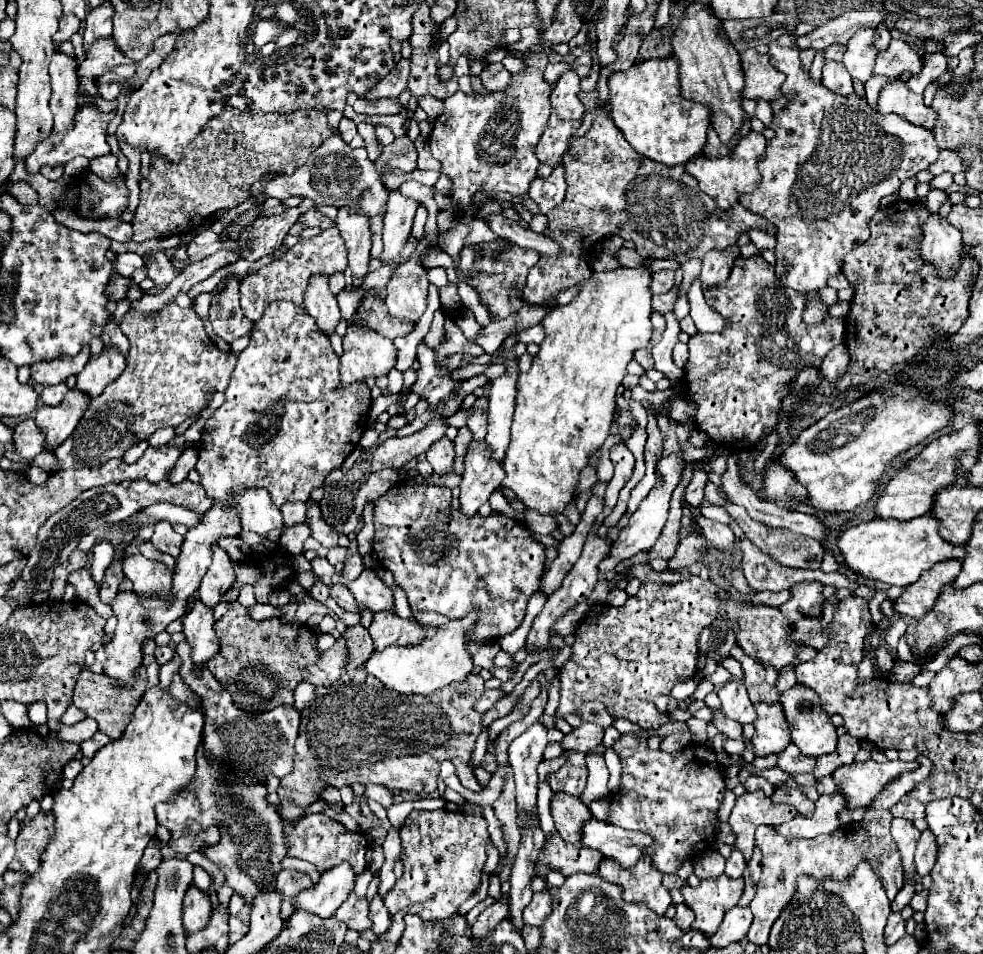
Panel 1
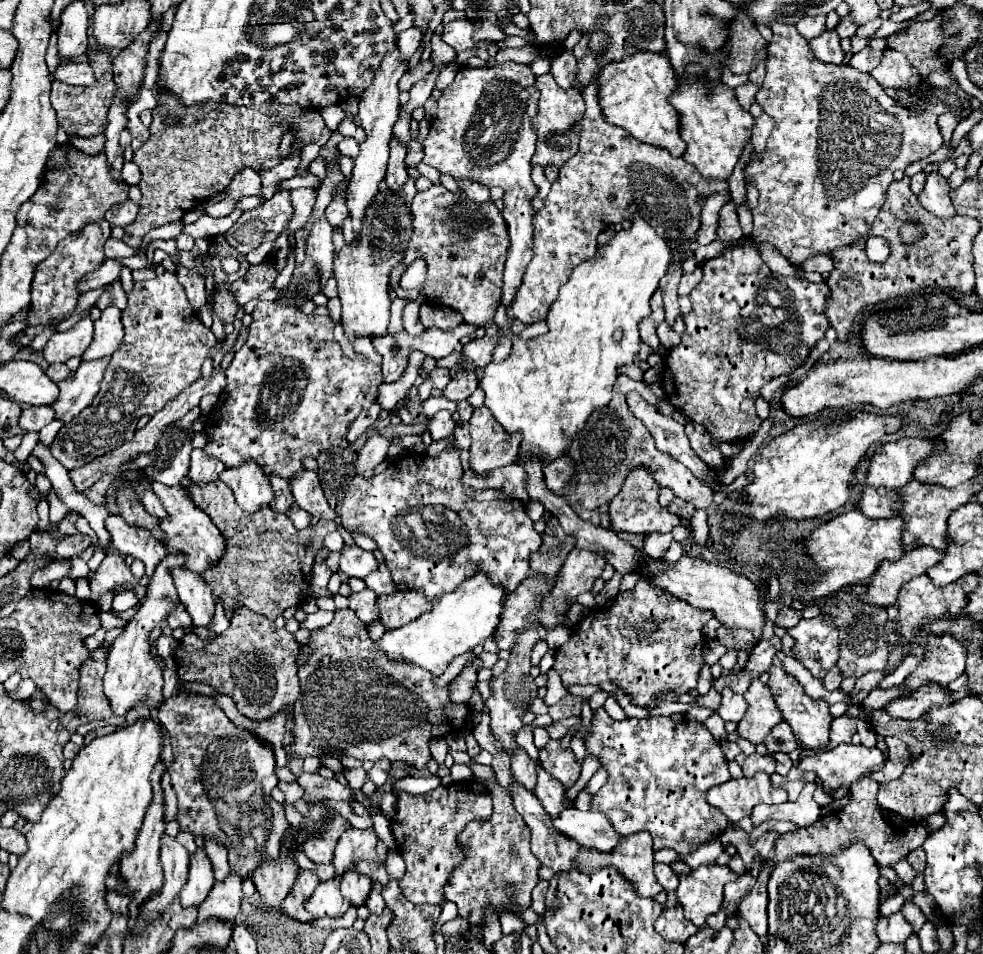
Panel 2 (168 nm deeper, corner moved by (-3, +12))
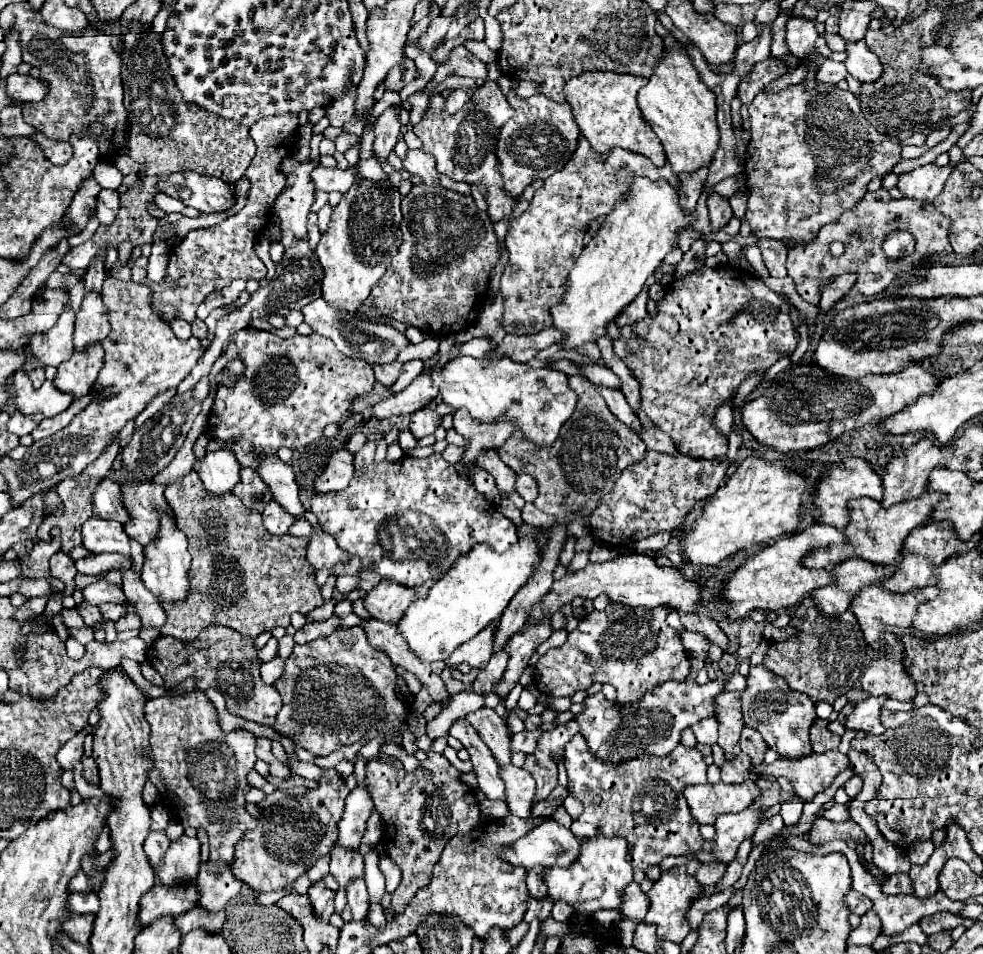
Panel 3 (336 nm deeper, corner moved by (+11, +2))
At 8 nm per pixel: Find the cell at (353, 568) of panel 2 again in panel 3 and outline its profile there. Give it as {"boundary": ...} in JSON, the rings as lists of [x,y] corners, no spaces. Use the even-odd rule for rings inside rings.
{"boundary":[[[312,532],[312,540],[310,540],[310,546],[308,546],[306,558],[316,570],[322,570],[322,568],[334,570],[334,566],[338,562],[348,564],[352,560],[350,554],[346,550],[342,550],[334,542],[334,538],[330,538],[326,532]]]}

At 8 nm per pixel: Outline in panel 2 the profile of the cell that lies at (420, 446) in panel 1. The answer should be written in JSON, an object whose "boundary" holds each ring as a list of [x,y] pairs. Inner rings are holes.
{"boundary":[[[372,434],[358,452],[358,458],[354,462],[356,474],[362,476],[366,470],[374,470],[386,458],[388,446],[390,446],[390,440],[378,436],[378,434]]]}

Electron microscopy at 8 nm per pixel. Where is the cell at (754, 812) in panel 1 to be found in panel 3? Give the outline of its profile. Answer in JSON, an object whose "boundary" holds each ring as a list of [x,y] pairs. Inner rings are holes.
{"boundary":[[[718,782],[718,784],[686,786],[684,796],[696,822],[714,824],[720,814],[746,810],[760,796],[760,788],[754,782],[744,784]]]}

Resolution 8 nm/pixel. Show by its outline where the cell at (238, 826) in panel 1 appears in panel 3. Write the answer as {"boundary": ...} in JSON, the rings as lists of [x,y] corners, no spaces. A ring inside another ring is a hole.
{"boundary":[[[192,690],[186,698],[178,696],[164,696],[164,698],[152,698],[146,702],[146,720],[150,722],[152,736],[152,758],[154,768],[150,774],[150,782],[158,788],[164,802],[172,806],[172,810],[182,810],[186,814],[186,820],[182,822],[186,828],[194,826],[196,830],[206,830],[210,840],[210,860],[214,862],[228,862],[232,866],[236,844],[244,838],[244,834],[258,826],[258,820],[252,818],[246,810],[246,792],[250,792],[248,774],[254,770],[256,764],[256,736],[246,730],[234,730],[224,732],[216,724],[216,708],[214,704],[198,690]]]}

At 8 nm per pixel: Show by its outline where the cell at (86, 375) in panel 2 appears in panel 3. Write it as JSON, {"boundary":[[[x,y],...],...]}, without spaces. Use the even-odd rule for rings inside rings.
{"boundary":[[[92,346],[88,352],[74,352],[74,356],[68,362],[62,362],[58,366],[54,386],[64,394],[72,394],[76,402],[90,392],[90,386],[94,384],[94,378],[98,376],[102,364],[102,346]]]}

